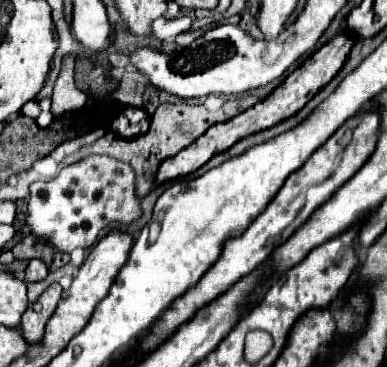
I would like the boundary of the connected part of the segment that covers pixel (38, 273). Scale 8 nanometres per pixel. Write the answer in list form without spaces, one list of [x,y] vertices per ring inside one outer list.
[[[35,258],[35,260],[29,262],[29,266],[27,266],[27,270],[25,270],[25,280],[37,282],[37,280],[47,278],[47,274],[49,274],[49,266],[47,266],[43,260]]]

